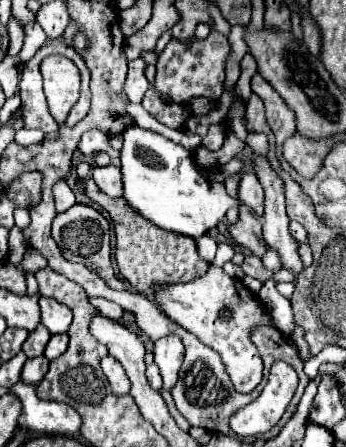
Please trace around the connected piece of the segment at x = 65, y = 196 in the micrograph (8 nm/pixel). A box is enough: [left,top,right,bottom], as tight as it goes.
[52,180,76,212]

